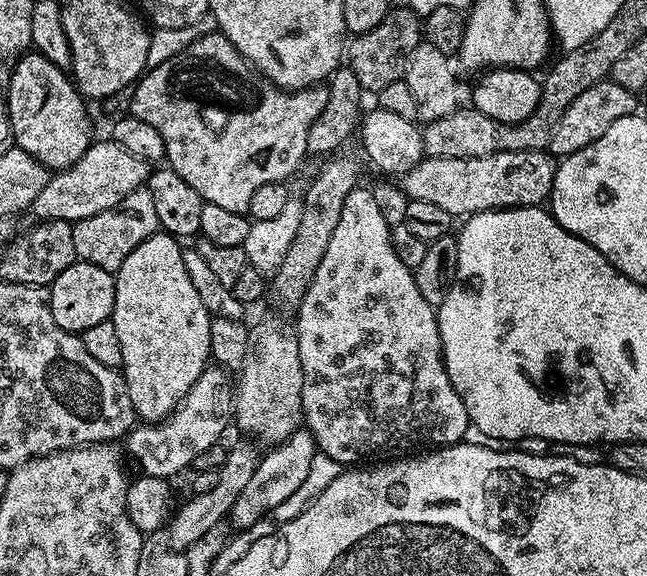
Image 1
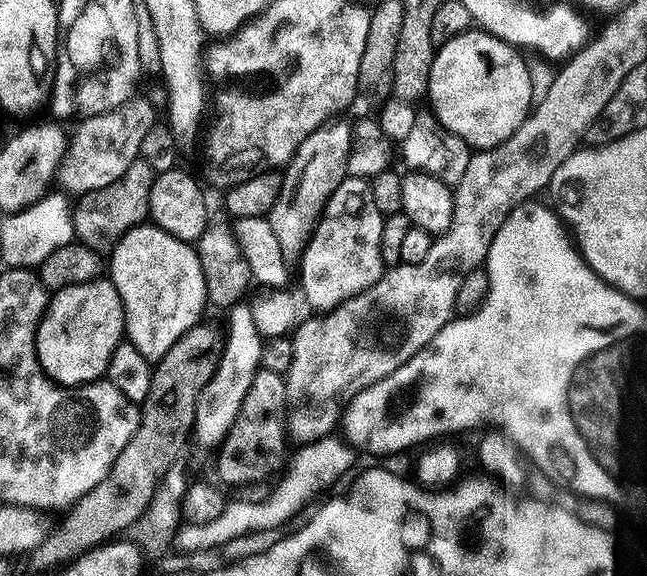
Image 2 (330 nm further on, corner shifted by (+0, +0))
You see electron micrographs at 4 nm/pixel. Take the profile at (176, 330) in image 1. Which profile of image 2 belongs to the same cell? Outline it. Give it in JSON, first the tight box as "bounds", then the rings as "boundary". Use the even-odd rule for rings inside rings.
{"bounds":[110,222,208,362],"boundary":[[[151,222],[139,224],[126,233],[118,243],[110,249],[112,256],[112,273],[110,279],[112,285],[118,292],[118,298],[122,302],[124,311],[124,336],[127,343],[138,350],[138,354],[149,362],[159,362],[196,324],[201,323],[200,316],[208,304],[208,295],[206,294],[206,284],[202,278],[202,266],[198,262],[198,254],[195,247],[187,240],[179,240],[166,230],[156,227]]]}

